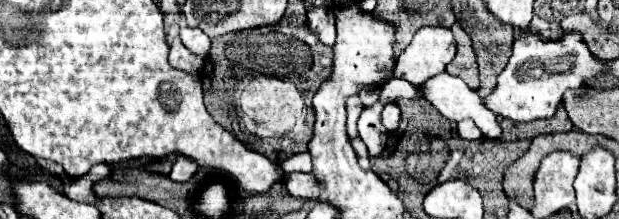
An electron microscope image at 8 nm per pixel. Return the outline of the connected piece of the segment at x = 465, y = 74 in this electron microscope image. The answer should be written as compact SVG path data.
M458 22L452 26L452 32L456 36L458 50L456 50L454 60L446 66L446 72L454 74L454 76L460 76L472 90L478 90L480 80L478 80L478 64L476 64L476 54L474 54L474 48L472 48L472 40Z

